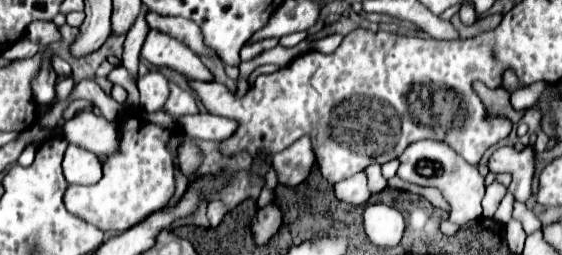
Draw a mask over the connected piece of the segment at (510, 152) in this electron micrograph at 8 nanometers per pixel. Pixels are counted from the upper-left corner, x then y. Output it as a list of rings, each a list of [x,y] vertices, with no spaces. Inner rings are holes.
[[[500,147],[488,159],[488,169],[492,173],[508,173],[512,175],[512,183],[508,191],[518,195],[518,201],[526,201],[530,197],[532,177],[536,171],[536,155],[532,147],[516,149],[516,147]]]

